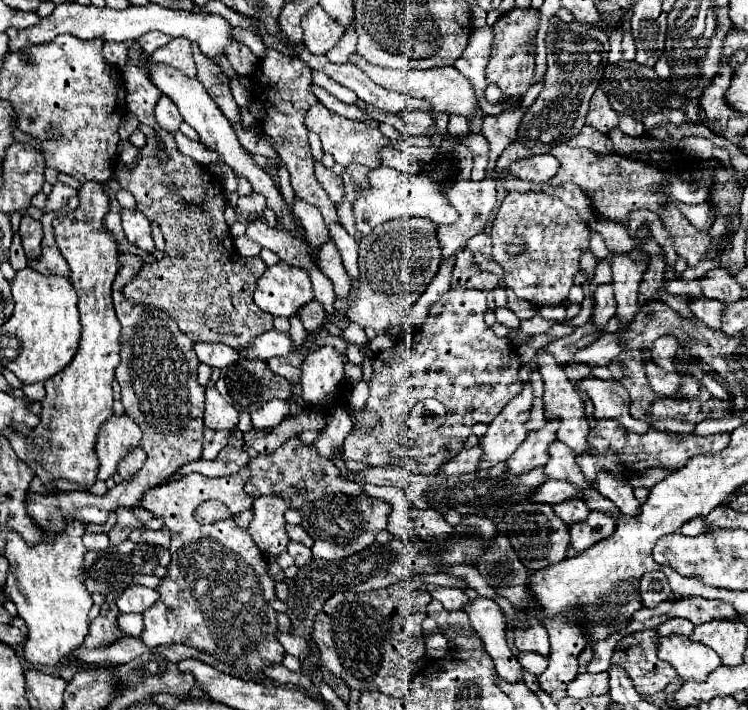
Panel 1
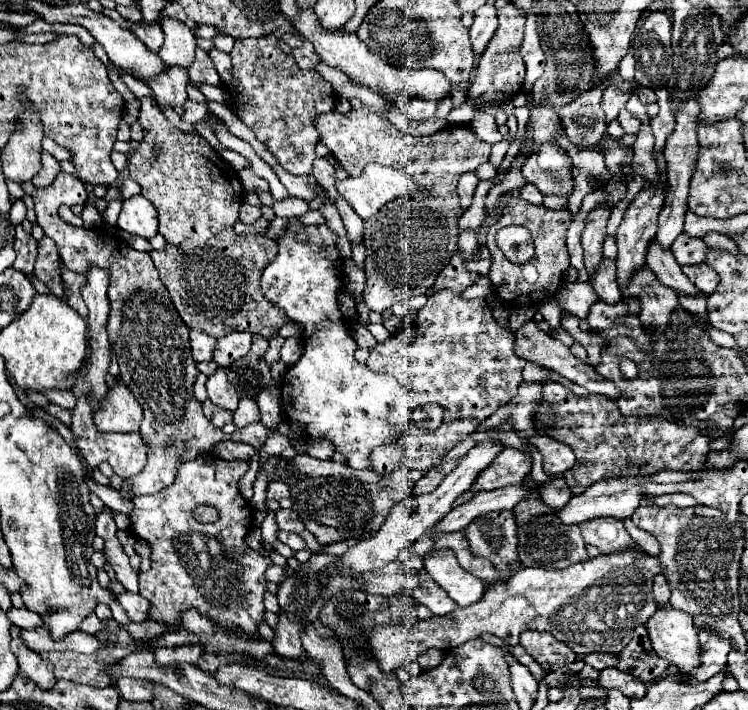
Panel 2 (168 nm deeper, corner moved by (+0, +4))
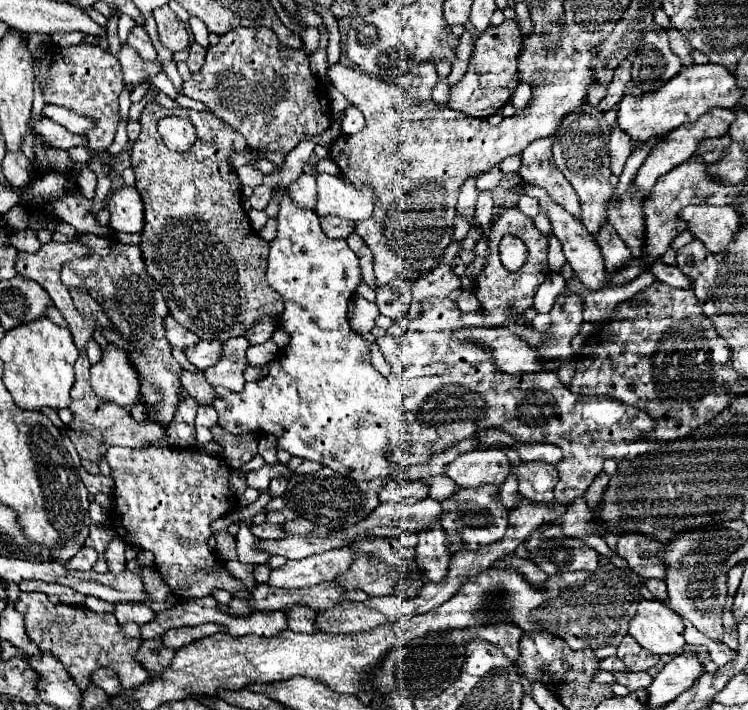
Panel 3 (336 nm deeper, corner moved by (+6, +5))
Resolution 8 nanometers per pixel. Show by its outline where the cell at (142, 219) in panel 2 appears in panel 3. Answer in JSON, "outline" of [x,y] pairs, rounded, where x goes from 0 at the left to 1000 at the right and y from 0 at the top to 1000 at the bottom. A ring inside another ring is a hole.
{"outline":[[[176,262],[152,268],[142,293],[147,299],[147,321],[155,327],[190,327],[193,293]]]}

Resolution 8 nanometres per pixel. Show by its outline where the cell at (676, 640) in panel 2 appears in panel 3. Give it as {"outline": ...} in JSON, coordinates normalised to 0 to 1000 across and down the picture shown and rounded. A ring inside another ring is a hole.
{"outline":[[[856,845],[840,893],[872,921],[904,921],[914,904],[912,870],[893,859],[888,848]]]}

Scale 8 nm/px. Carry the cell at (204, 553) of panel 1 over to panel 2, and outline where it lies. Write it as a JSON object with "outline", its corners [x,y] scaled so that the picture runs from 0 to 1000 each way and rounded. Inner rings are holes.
{"outline":[[[270,644],[259,646],[259,652],[243,652],[238,661],[235,677],[206,697],[187,697],[179,703],[179,720],[174,723],[176,754],[195,759],[203,768],[203,799],[195,807],[187,807],[187,835],[201,846],[201,872],[217,877],[219,883],[230,883],[238,889],[241,866],[251,858],[262,858],[270,869],[278,869],[291,883],[299,886],[302,894],[310,897],[342,897],[345,880],[356,875],[353,863],[353,835],[356,815],[353,807],[364,796],[361,785],[353,785],[337,776],[326,756],[337,742],[337,714],[318,694],[321,672],[334,661],[329,646],[299,649],[294,644]],[[278,708],[294,720],[294,731],[289,737],[273,739],[257,728],[262,711]]]}

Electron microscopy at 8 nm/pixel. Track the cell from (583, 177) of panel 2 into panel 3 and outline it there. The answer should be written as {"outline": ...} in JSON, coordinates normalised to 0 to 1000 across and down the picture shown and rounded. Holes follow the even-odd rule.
{"outline":[[[738,330],[738,335],[733,335],[733,346],[735,346],[735,358],[733,358],[735,380],[738,380],[738,383],[749,383],[751,375],[754,375],[754,369],[757,369],[757,363],[754,363],[751,349],[749,349],[746,338],[741,335],[741,330]]]}

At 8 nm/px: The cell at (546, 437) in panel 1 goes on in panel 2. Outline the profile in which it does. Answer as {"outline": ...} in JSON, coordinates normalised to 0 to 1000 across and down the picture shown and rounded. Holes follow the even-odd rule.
{"outline":[[[676,630],[660,652],[655,652],[655,661],[644,663],[639,669],[639,680],[634,680],[631,692],[658,692],[668,686],[679,686],[687,680],[698,680],[711,658],[711,644],[703,635]]]}

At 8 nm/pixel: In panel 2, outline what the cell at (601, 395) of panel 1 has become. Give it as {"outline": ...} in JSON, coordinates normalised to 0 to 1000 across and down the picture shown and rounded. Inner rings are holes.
{"outline":[[[703,452],[693,466],[687,466],[687,472],[690,472],[690,494],[701,506],[706,506],[706,508],[711,508],[711,511],[717,511],[722,517],[730,517],[735,523],[749,525],[759,537],[765,537],[770,542],[778,542],[786,554],[805,555],[818,562],[818,565],[826,565],[829,554],[820,538],[807,534],[805,528],[799,528],[791,514],[783,514],[783,511],[773,508],[773,503],[767,503],[754,483],[738,477],[733,469],[719,463],[717,452]]]}

